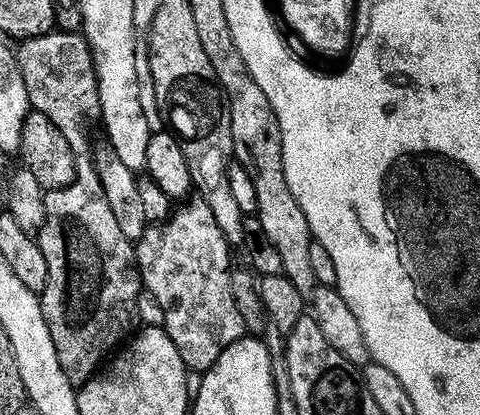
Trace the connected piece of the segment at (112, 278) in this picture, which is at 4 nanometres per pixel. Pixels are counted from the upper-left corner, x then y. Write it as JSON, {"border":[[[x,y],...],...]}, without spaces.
{"border":[[[52,32],[36,38],[24,38],[18,46],[17,61],[21,80],[25,82],[28,107],[49,116],[49,120],[53,120],[53,124],[61,128],[61,136],[69,140],[71,150],[75,153],[75,179],[65,188],[43,191],[45,220],[37,231],[37,241],[41,256],[45,256],[45,268],[49,272],[39,299],[39,307],[45,316],[45,324],[49,324],[49,336],[53,336],[53,348],[57,348],[61,372],[73,384],[82,384],[93,377],[104,365],[108,355],[132,333],[131,321],[136,321],[135,305],[141,293],[139,267],[135,264],[132,239],[121,232],[117,219],[113,216],[113,208],[109,208],[109,200],[105,200],[105,188],[91,155],[91,142],[87,139],[87,122],[83,119],[83,114],[99,114],[99,93],[95,65],[86,40],[77,32]]]}

